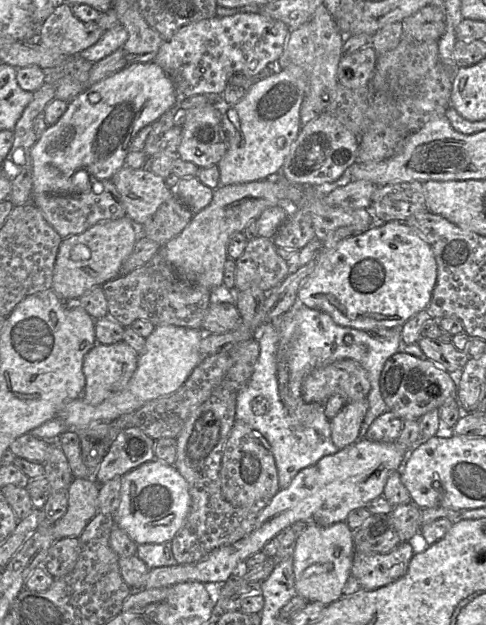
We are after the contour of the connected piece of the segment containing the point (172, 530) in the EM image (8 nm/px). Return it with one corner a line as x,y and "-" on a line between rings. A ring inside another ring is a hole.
153,460
122,477
121,500
114,521
137,545
162,544
174,538
190,508
189,487
182,475
175,466

